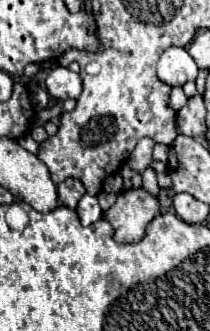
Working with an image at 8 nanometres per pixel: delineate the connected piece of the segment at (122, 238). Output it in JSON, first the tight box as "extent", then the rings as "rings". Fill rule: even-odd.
{"extent":[102,189,160,243],"rings":[[[128,189],[128,191],[124,191],[116,197],[114,205],[108,211],[104,211],[102,217],[114,227],[114,241],[118,241],[118,243],[138,243],[144,237],[150,221],[158,213],[160,213],[160,201],[156,197],[152,197],[144,189]]]}

